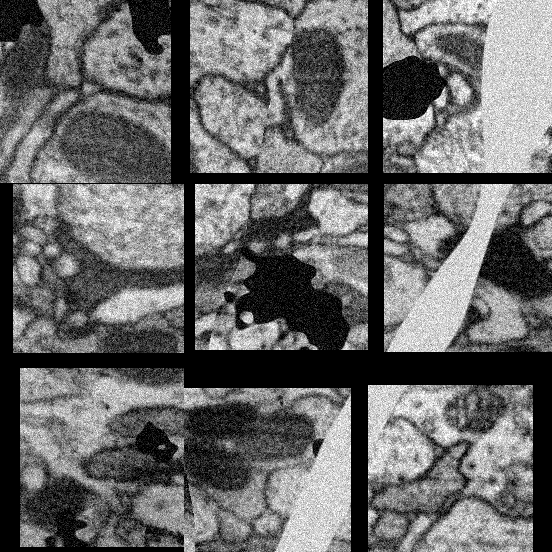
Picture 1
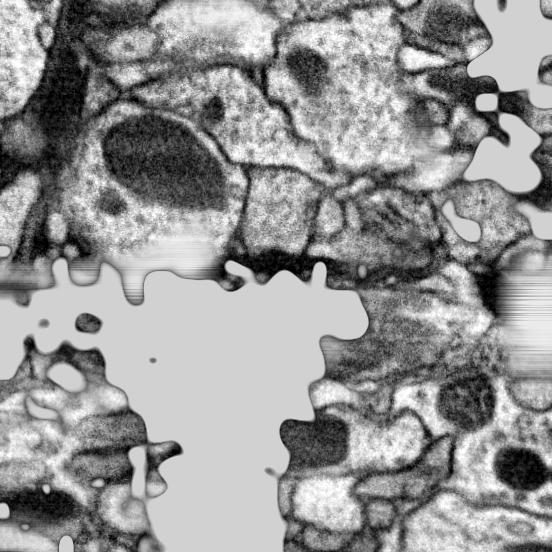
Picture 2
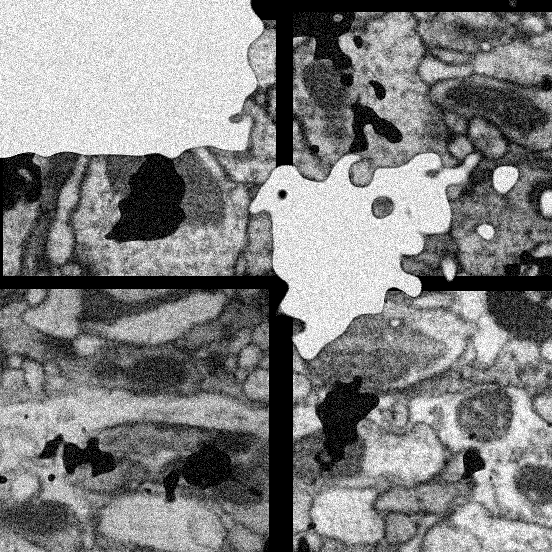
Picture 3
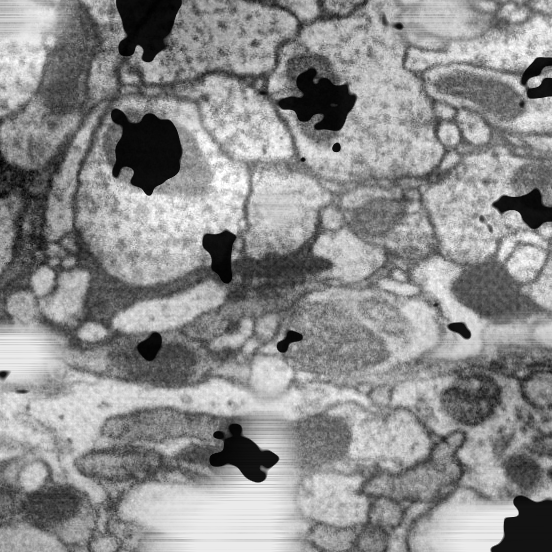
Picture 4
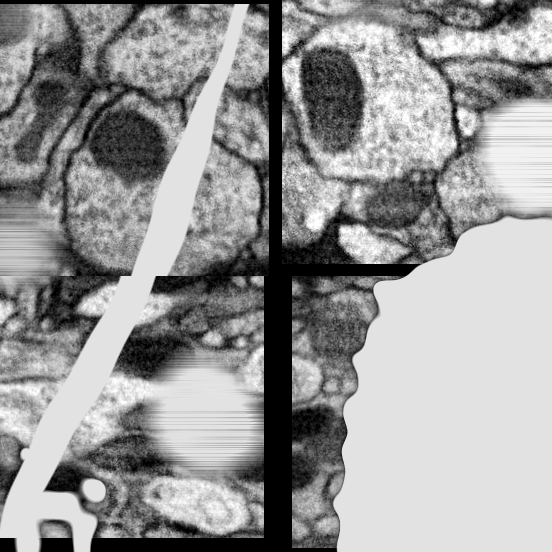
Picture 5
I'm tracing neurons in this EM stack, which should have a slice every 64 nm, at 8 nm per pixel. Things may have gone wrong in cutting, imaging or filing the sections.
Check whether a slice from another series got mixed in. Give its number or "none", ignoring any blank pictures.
none

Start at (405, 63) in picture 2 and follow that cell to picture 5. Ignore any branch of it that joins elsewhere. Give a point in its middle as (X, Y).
(539, 35)

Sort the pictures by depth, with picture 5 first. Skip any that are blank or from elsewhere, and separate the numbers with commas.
5, 1, 4, 3, 2

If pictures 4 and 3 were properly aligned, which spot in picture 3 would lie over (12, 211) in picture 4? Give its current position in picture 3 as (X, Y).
(15, 230)

